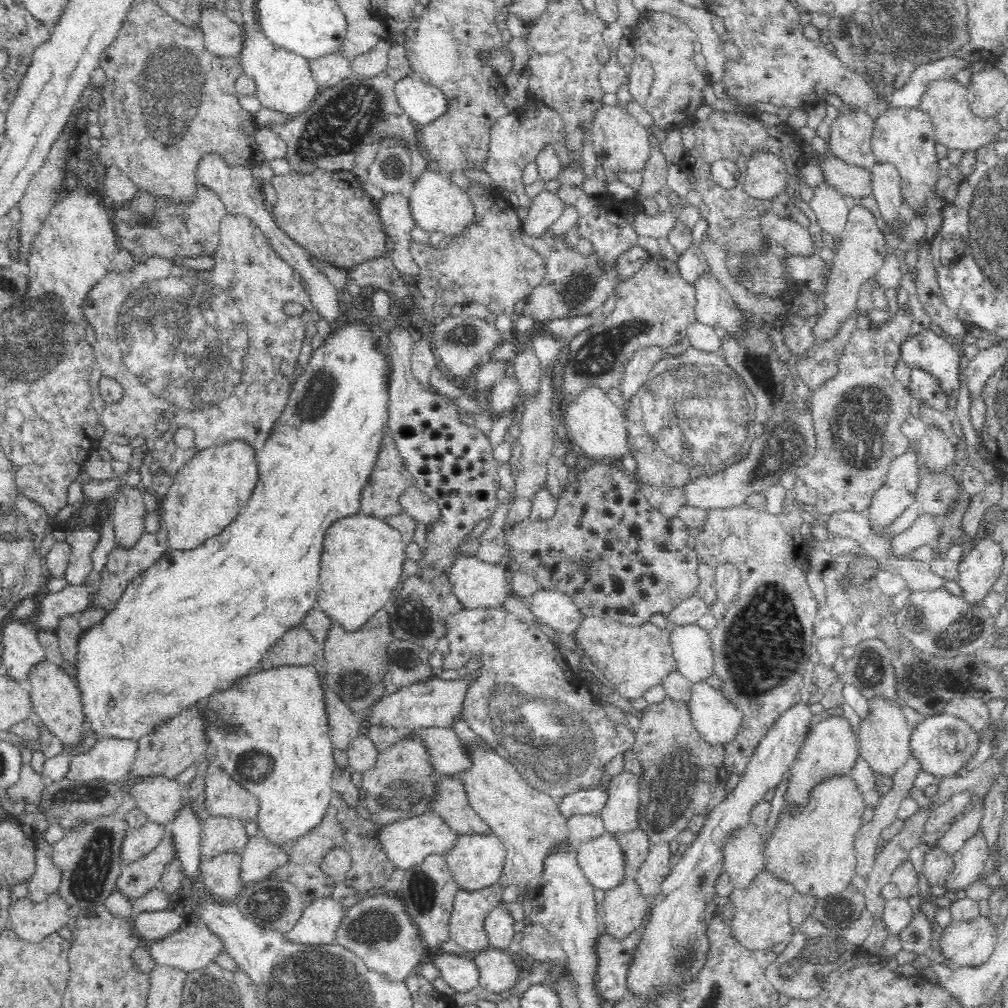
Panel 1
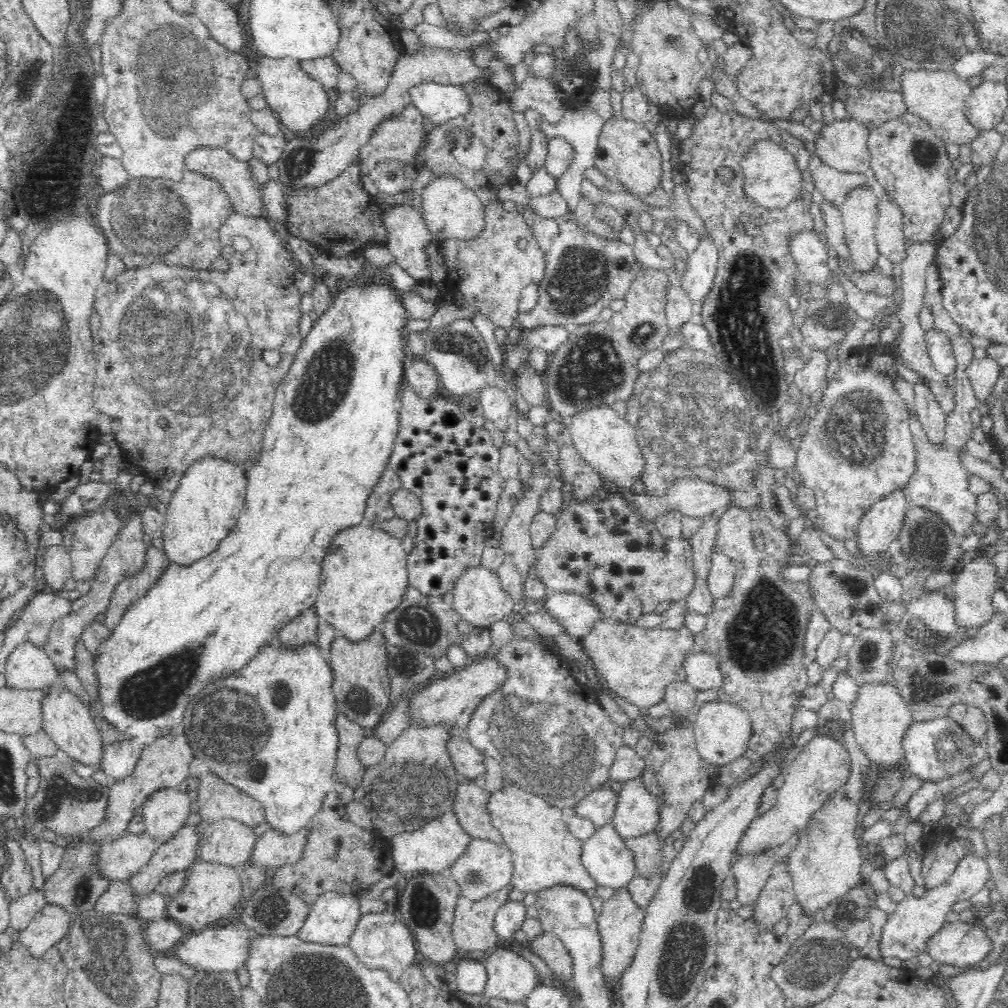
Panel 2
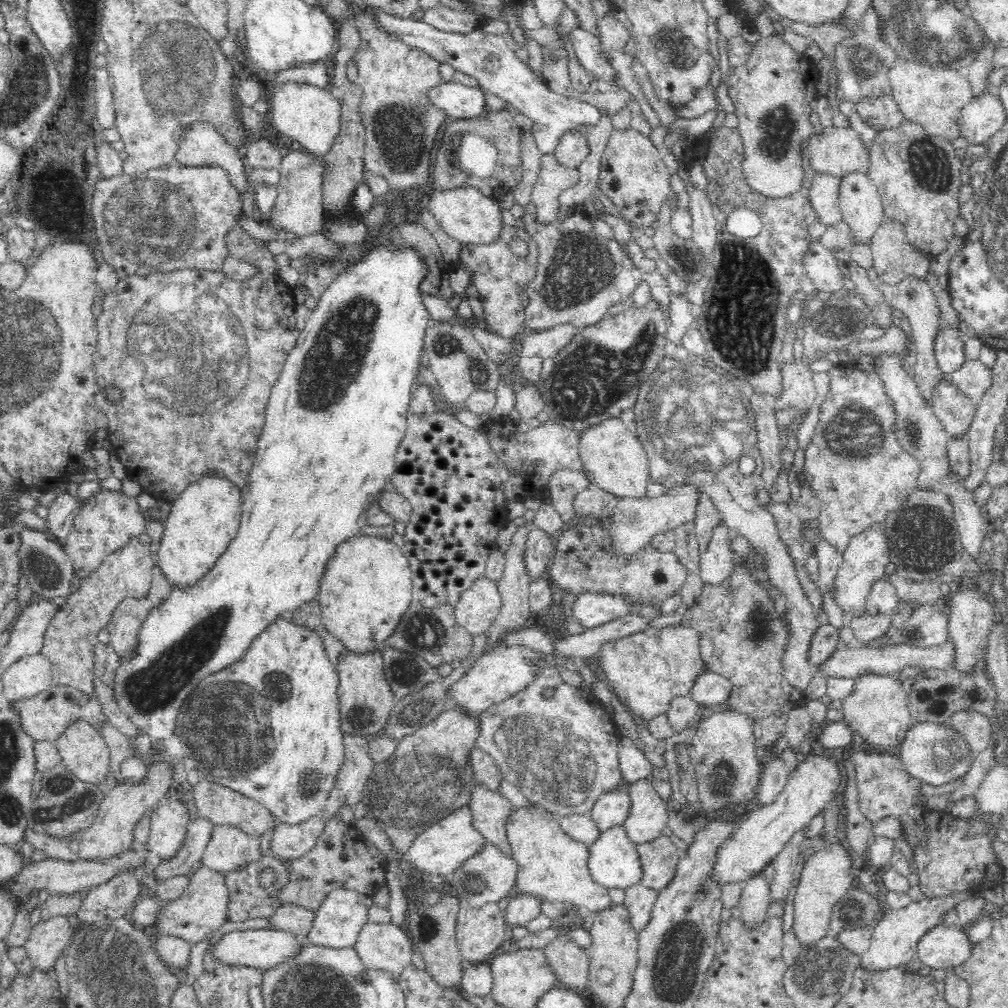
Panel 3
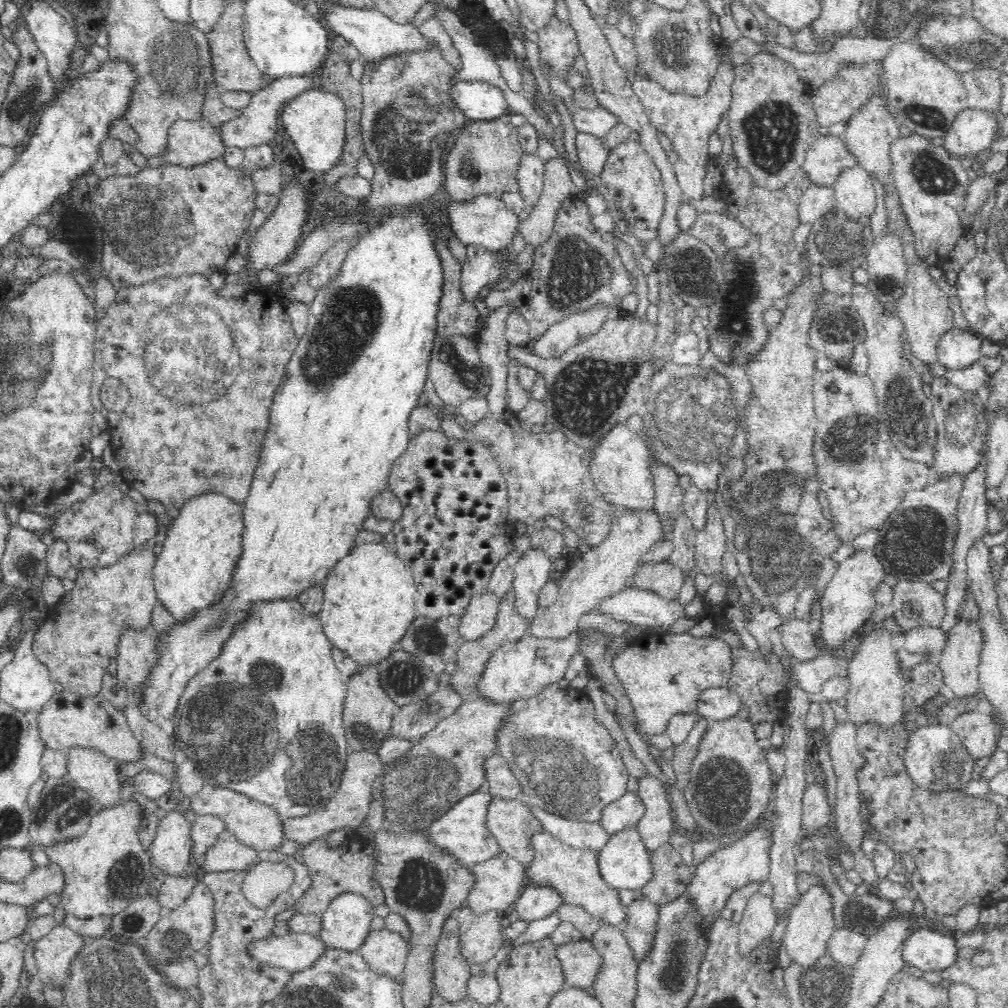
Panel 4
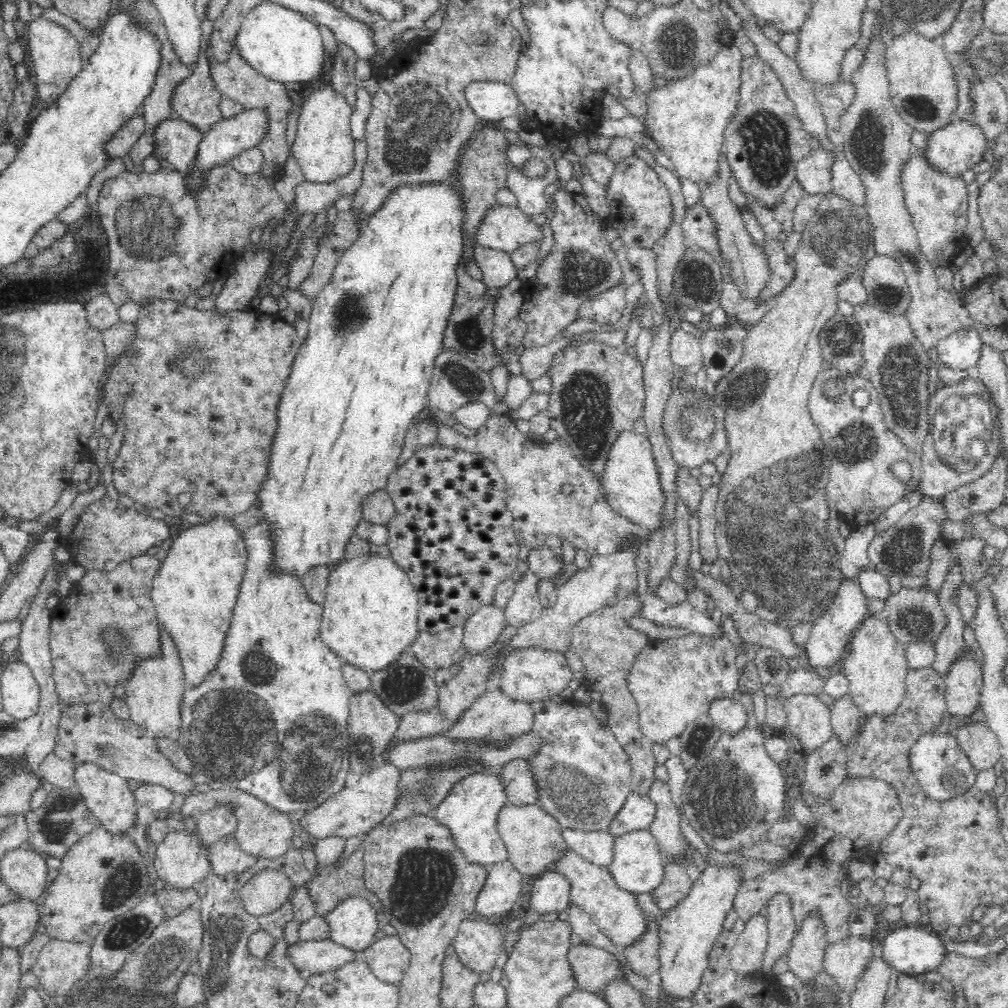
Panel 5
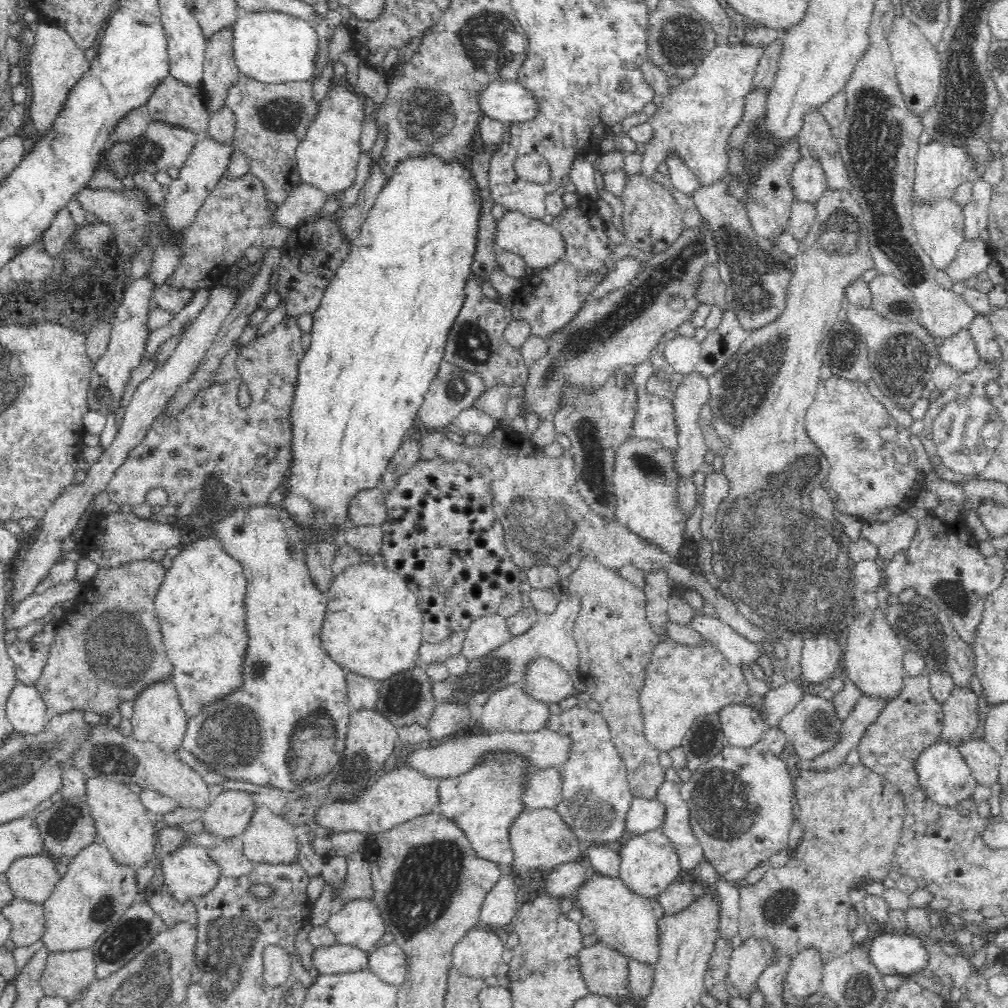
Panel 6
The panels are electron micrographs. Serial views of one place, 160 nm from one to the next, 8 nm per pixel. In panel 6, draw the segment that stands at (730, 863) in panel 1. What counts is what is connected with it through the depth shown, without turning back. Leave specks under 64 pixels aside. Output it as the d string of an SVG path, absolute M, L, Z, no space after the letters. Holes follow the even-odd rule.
M756 935L742 938L740 946L731 950L729 960L729 981L744 995L751 994L757 984L759 974L768 964L764 957L762 940Z

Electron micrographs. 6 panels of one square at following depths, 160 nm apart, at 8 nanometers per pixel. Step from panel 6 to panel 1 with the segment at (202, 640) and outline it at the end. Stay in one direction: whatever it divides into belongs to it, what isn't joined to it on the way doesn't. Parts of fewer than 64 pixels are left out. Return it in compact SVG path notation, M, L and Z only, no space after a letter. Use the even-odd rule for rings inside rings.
M233 439L201 448L180 468L160 506L169 548L197 547L207 538L220 534L238 516L238 510L248 502L258 482L257 451L244 439Z

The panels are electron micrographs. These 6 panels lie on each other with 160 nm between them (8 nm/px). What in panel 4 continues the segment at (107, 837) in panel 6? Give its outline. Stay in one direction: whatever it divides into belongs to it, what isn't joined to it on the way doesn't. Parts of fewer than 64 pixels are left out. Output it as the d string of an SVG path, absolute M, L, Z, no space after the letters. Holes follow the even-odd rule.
M73 746L66 750L67 772L75 786L84 788L102 808L121 800L119 764L96 747Z

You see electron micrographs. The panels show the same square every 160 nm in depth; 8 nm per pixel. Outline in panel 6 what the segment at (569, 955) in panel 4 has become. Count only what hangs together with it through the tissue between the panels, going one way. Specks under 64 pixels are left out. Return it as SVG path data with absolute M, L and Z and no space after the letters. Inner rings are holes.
M604 942L584 946L577 956L588 993L617 999L631 996L627 957Z

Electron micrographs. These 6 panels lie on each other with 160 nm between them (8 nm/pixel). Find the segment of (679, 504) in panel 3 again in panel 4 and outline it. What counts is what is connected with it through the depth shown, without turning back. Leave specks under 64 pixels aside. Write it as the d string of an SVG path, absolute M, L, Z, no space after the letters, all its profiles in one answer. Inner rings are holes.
M618 508L612 515L612 526L604 540L592 548L586 548L580 556L579 566L571 566L556 578L559 585L554 606L539 610L530 621L530 634L536 637L564 637L578 630L578 620L596 608L605 597L620 589L630 587L629 579L635 574L640 557L656 542L667 537L666 523L657 509L633 510Z

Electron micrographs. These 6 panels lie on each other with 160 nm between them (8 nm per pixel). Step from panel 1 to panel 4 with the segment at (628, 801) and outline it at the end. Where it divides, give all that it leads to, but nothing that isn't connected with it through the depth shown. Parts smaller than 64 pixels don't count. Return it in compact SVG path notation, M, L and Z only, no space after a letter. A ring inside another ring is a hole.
M653 776L638 780L638 793L643 813L635 824L635 831L648 852L669 842L672 834L672 808L662 782Z

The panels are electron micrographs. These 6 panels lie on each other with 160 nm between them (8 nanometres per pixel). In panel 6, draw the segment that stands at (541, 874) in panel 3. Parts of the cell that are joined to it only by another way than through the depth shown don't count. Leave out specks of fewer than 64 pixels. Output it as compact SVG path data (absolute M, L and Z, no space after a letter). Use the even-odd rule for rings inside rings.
M588 871L588 876L574 894L575 906L594 923L600 942L626 957L640 962L656 964L659 957L658 920L648 897L636 894L624 887L617 876Z

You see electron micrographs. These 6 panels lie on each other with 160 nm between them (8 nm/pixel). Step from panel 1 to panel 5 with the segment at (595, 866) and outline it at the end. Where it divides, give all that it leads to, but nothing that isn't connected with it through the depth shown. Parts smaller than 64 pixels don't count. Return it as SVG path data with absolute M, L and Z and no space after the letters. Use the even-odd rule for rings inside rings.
M634 829L615 838L612 850L613 860L608 865L609 874L612 875L616 885L636 895L650 893L659 886L664 876L665 858L658 851L656 840L647 829Z

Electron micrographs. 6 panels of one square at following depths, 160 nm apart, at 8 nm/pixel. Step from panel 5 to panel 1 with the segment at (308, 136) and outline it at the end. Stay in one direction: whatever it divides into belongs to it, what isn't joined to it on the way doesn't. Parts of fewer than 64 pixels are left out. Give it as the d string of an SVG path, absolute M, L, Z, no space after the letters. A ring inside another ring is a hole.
M247 16L240 26L243 45L238 56L243 73L255 82L256 96L261 106L264 109L277 110L287 119L308 108L318 92L318 85L310 72L310 60L275 45L266 37L264 28L255 16Z

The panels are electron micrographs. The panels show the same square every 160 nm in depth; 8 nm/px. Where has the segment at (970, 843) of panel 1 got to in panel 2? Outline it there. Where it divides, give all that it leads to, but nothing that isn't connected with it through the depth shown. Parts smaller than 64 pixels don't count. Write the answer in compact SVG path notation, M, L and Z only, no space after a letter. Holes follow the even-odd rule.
M976 853L964 856L956 871L942 886L929 889L922 897L907 895L897 904L893 914L887 914L887 922L883 927L879 941L879 952L881 960L887 957L900 958L902 961L918 957L928 949L928 940L946 924L946 916L959 901L970 900L980 890L984 889L990 880L989 865L984 858Z

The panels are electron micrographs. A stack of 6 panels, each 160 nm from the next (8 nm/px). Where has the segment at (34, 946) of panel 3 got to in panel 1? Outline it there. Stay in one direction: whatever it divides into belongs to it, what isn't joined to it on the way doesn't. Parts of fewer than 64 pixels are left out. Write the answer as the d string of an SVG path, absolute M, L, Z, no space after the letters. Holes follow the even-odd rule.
M27 894L8 904L8 926L25 941L38 942L51 932L72 926L70 908L61 896L53 895L44 902L35 902Z

